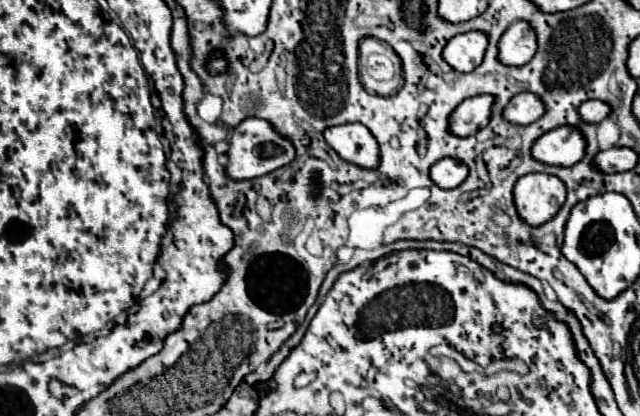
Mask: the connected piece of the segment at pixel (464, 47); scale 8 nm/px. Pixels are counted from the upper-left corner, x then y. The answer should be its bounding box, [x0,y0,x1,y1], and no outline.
[442,31,488,73]

